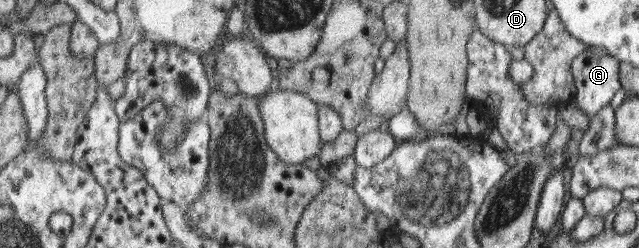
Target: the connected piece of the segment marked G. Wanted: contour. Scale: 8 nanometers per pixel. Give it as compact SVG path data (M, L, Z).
M583 50L574 59L573 75L576 94L573 100L581 112L588 117L597 114L606 104L610 104L615 92L622 87L619 78L620 60L608 54L597 54Z

